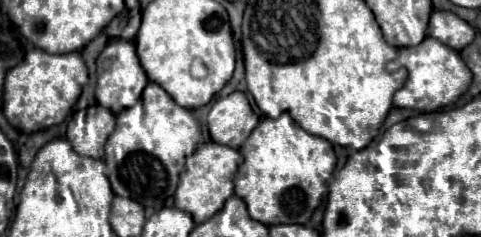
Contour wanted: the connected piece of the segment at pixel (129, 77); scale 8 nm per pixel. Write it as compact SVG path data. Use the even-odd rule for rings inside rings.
M110 40L108 46L102 50L102 54L96 60L98 64L98 86L96 86L96 100L100 106L106 106L114 114L122 112L124 108L130 108L138 102L144 86L148 84L148 78L138 62L136 46L132 42L124 40Z

